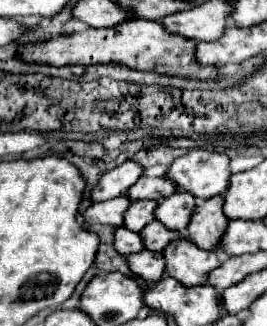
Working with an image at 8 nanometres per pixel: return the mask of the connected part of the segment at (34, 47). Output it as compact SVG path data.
M133 19L127 23L121 23L119 27L109 29L85 29L73 35L61 35L47 43L31 43L21 49L21 59L33 61L33 63L47 63L47 65L95 65L95 63L123 63L131 69L139 71L155 71L161 75L171 77L183 77L183 79L217 79L219 69L209 65L199 65L197 57L197 41L187 39L183 35L169 33L163 23L159 21L147 21L147 19Z

